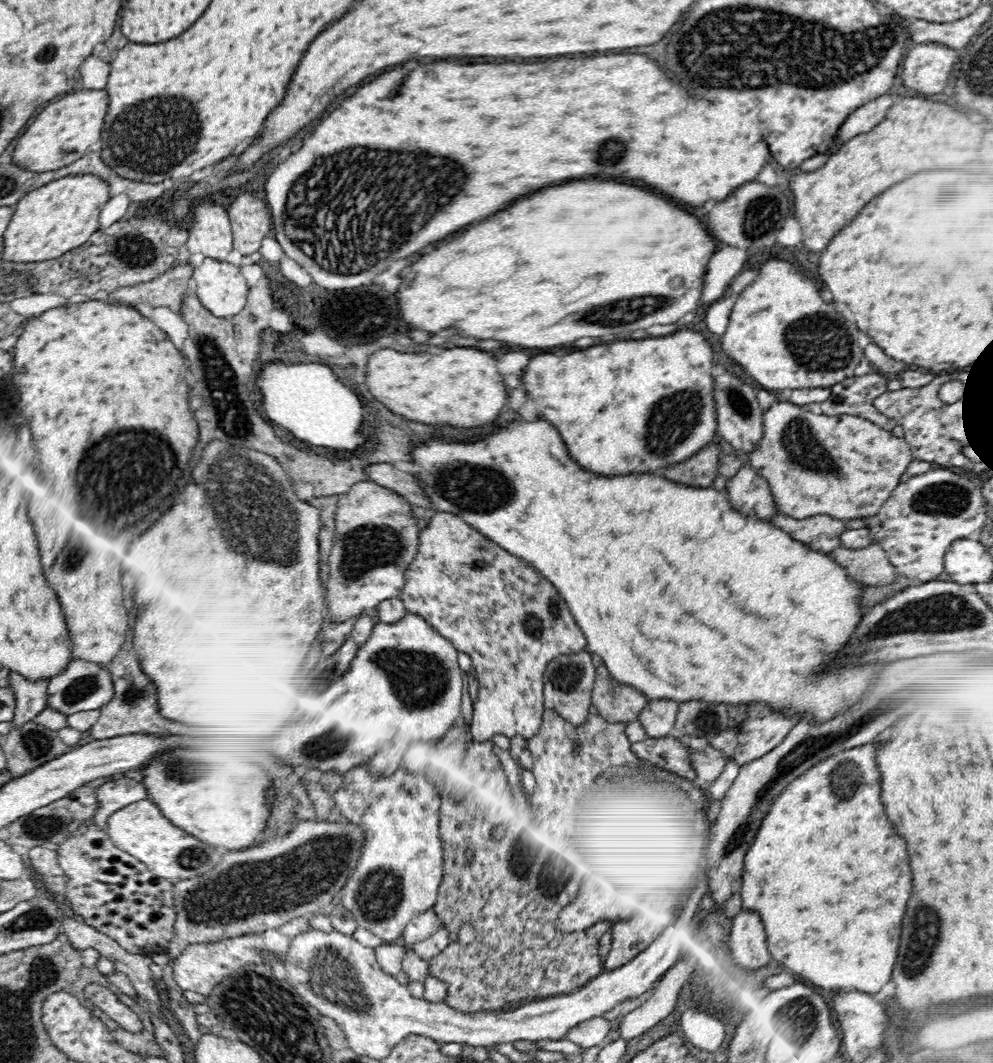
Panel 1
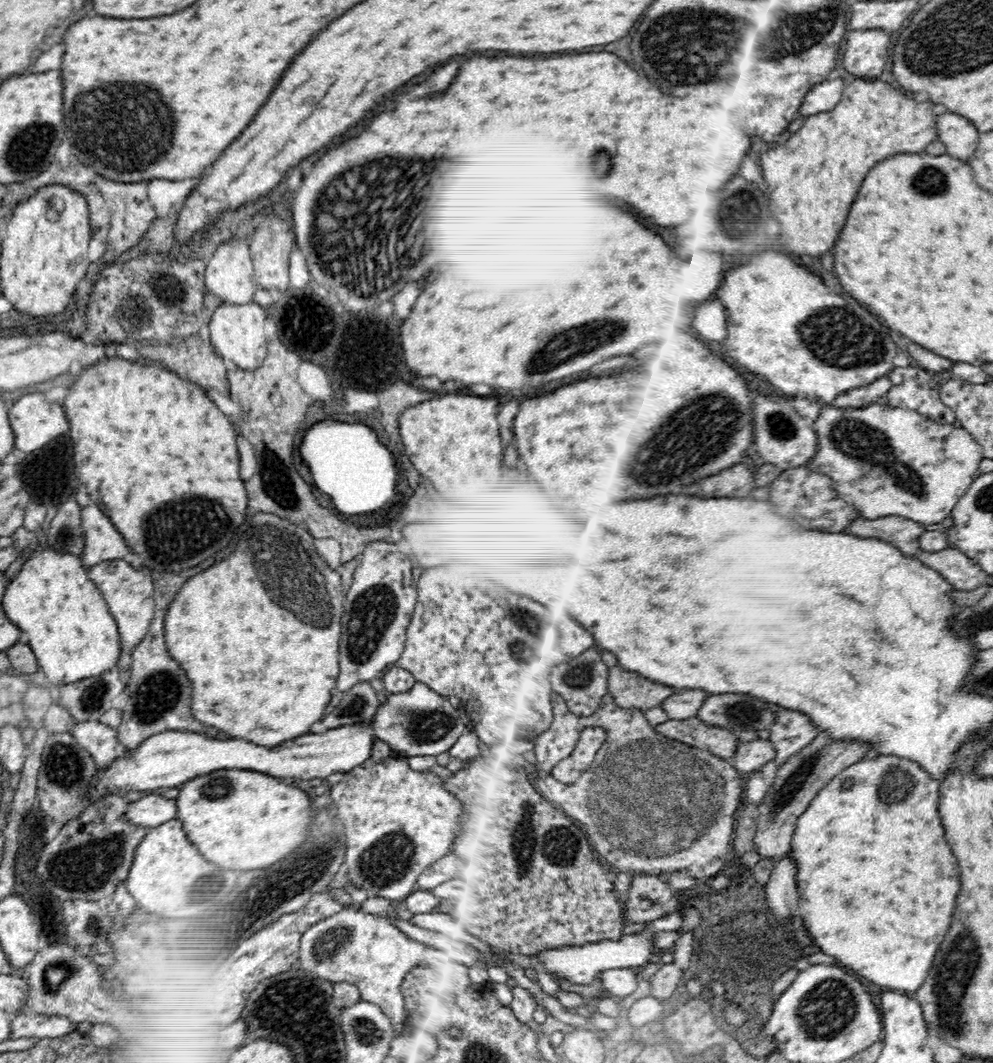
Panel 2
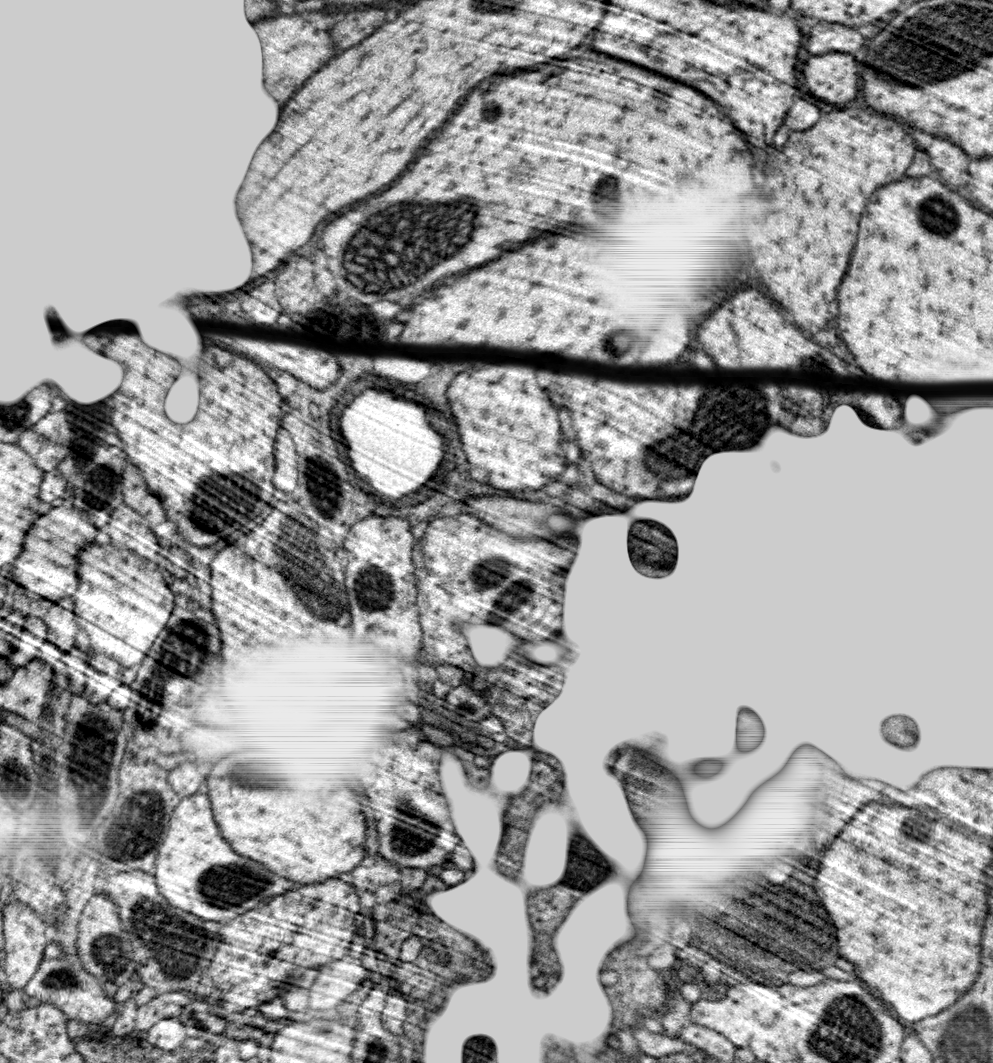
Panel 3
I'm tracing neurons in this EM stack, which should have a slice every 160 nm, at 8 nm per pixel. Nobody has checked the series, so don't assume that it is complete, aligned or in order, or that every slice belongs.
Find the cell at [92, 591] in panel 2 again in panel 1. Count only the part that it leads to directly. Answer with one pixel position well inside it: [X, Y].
[5, 600]

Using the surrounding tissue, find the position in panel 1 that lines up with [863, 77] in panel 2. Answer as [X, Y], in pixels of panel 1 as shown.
[909, 104]

